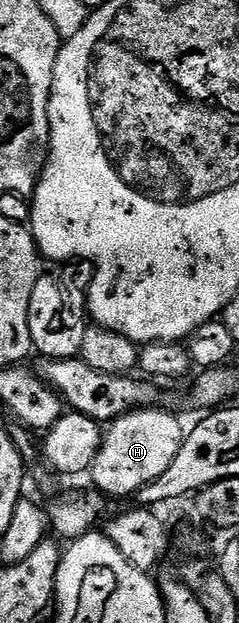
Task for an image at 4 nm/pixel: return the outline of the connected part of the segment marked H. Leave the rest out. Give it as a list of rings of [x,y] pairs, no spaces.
[[[159,408],[132,410],[123,414],[103,431],[100,451],[92,462],[91,485],[105,496],[113,499],[134,496],[146,484],[158,480],[170,464],[174,464],[174,456],[178,456],[178,448],[186,437],[185,427],[180,427],[175,413]]]

